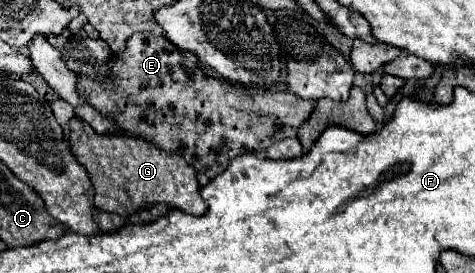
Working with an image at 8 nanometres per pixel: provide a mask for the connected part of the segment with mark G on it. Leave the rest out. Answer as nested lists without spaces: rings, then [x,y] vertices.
[[[82,118],[68,122],[68,142],[72,154],[86,168],[96,190],[94,204],[98,210],[130,216],[146,204],[166,202],[186,214],[204,214],[206,202],[200,198],[196,170],[176,152],[164,152],[148,140],[128,136],[124,132],[98,134]]]

